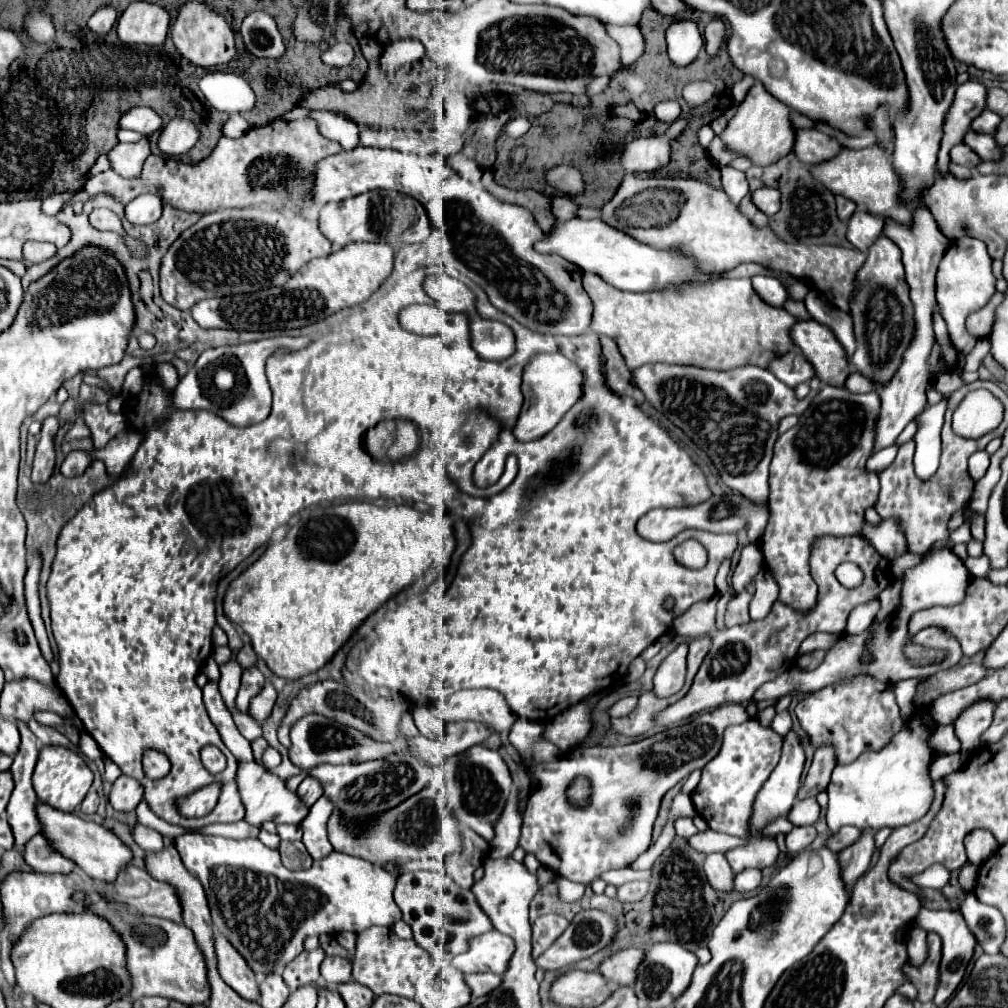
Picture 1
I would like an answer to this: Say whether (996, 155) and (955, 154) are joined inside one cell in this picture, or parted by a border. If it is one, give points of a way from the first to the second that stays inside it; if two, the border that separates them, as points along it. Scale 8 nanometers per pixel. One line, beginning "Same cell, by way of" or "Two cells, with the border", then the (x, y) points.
Two cells, with the border (963, 142), (966, 143), (968, 147), (971, 147), (983, 159), (983, 161)

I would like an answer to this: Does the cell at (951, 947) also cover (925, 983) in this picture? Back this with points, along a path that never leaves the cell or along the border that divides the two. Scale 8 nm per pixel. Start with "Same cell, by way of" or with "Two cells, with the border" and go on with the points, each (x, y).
Two cells, with the border (927, 932), (937, 933), (942, 940), (942, 958), (939, 964), (939, 985), (937, 991), (935, 992), (933, 1002)

